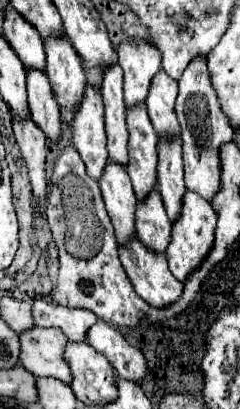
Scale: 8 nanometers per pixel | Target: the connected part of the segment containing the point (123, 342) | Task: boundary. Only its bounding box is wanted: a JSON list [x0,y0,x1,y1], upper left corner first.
[85,321,145,381]

